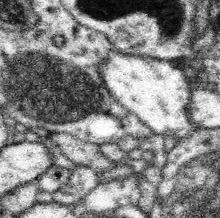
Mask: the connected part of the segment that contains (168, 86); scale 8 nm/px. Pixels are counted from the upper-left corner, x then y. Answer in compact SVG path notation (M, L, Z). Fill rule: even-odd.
M113 49L98 67L102 80L118 103L132 112L142 124L163 137L186 140L194 130L200 130L188 119L191 85L184 72L172 61L144 55L128 55Z

